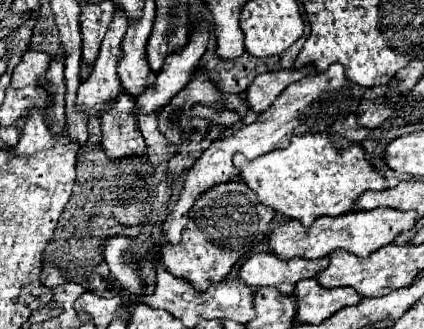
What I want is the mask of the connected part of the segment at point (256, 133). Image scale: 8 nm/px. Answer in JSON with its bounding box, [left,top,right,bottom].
[163,64,363,244]

